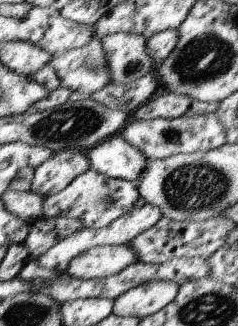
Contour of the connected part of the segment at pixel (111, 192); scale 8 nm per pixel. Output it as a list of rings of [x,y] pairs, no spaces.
[[[93,169],[75,176],[71,184],[67,184],[61,192],[45,197],[42,202],[41,214],[46,219],[65,217],[71,220],[79,220],[86,229],[99,229],[107,226],[119,216],[123,216],[133,207],[137,200],[138,192],[135,183],[123,179],[103,176]]]

